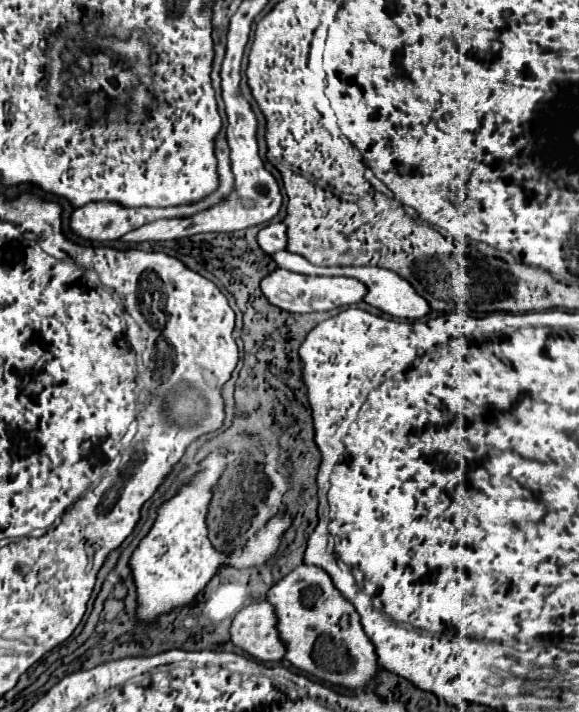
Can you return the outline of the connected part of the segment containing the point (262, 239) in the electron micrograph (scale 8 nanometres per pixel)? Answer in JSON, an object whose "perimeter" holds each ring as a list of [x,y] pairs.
{"perimeter":[[[270,223],[262,227],[256,235],[256,241],[264,249],[264,253],[272,255],[276,251],[282,251],[286,247],[286,227],[284,223]]]}

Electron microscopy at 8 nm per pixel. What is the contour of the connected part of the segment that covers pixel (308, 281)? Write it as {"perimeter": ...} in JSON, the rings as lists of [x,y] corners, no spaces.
{"perimeter":[[[276,269],[270,275],[266,275],[260,283],[260,289],[272,305],[288,313],[330,311],[330,309],[344,307],[344,305],[356,305],[366,295],[366,287],[358,279],[352,279],[352,277],[310,277],[310,275],[292,273],[286,269]]]}

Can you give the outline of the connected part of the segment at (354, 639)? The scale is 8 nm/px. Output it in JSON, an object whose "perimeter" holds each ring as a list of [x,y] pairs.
{"perimeter":[[[298,565],[268,591],[266,601],[272,603],[278,617],[276,627],[286,647],[284,659],[296,669],[348,689],[364,689],[374,679],[380,667],[374,645],[360,625],[360,615],[322,569]]]}

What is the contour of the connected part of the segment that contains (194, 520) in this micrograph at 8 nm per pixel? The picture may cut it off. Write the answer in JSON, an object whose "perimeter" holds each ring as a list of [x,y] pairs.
{"perimeter":[[[212,453],[202,461],[204,471],[198,479],[190,485],[182,487],[176,497],[166,501],[158,509],[158,519],[150,533],[140,541],[140,547],[132,553],[130,567],[132,577],[138,589],[138,619],[140,621],[154,621],[160,613],[168,613],[174,607],[188,605],[194,597],[208,585],[208,581],[216,575],[220,565],[234,565],[234,567],[254,567],[266,563],[280,545],[282,533],[290,527],[290,517],[280,515],[268,521],[264,529],[260,529],[240,551],[230,555],[220,555],[208,541],[206,533],[206,513],[208,503],[212,497],[212,487],[218,481],[220,473],[224,471],[226,463],[230,461],[230,453],[220,455]]]}

